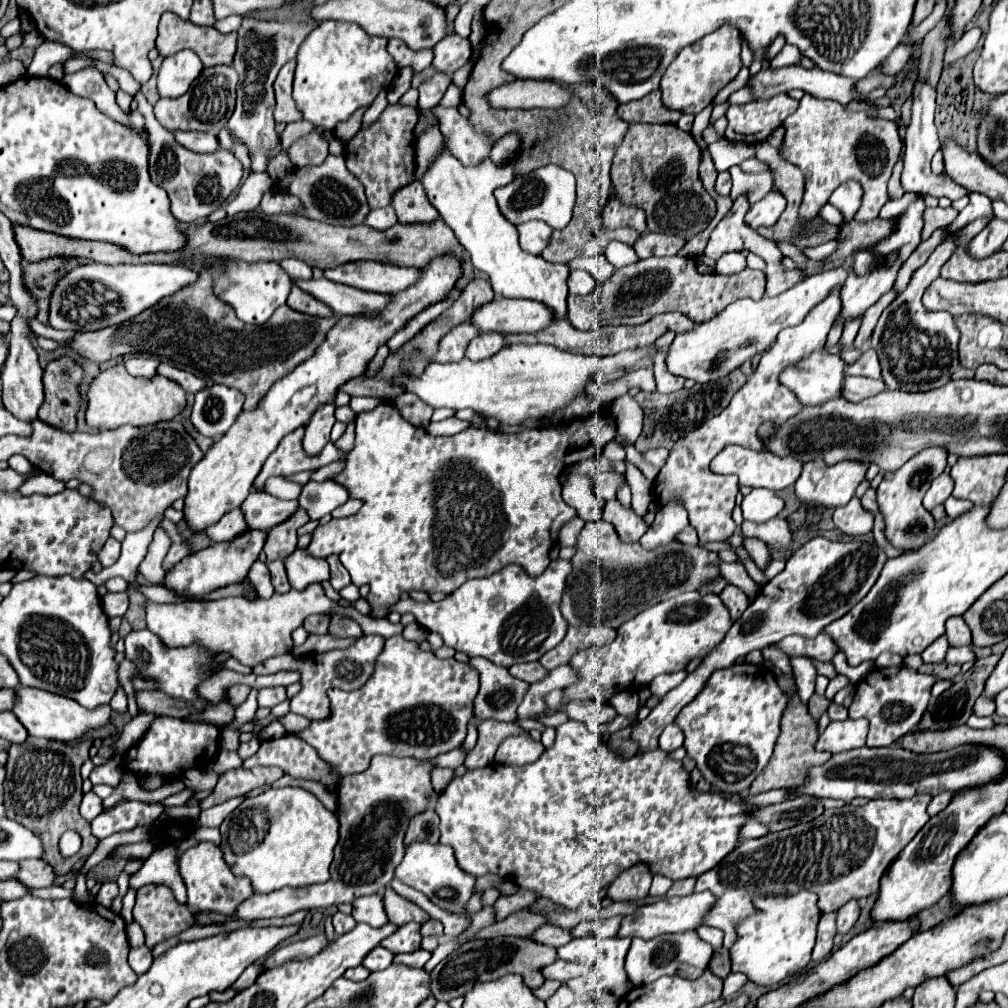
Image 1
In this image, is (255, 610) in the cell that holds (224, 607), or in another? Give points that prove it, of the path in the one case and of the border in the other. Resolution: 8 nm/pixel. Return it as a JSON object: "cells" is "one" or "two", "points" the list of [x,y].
{"cells":"one","points":[[239,604]]}

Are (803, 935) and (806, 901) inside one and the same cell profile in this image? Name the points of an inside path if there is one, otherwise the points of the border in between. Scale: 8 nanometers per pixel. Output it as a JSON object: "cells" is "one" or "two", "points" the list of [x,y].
{"cells":"one","points":[[804,935]]}

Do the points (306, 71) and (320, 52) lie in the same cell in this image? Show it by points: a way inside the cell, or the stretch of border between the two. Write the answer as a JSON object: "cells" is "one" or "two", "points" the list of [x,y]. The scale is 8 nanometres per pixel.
{"cells":"one","points":[[314,62]]}

